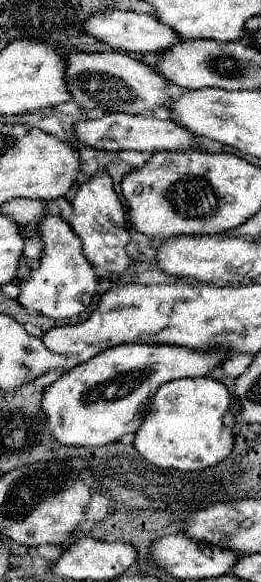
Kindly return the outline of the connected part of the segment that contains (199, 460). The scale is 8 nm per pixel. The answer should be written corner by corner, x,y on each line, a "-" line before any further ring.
195,377
165,383
149,407
133,445
139,455
153,465
177,471
199,471
217,465
233,451
235,415
231,413
231,395
221,381

